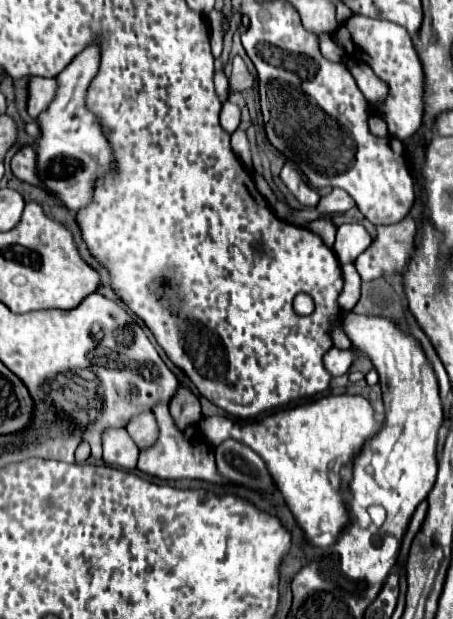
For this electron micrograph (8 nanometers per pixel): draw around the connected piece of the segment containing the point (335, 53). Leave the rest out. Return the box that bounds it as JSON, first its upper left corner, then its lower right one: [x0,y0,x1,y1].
[318,34,345,64]

